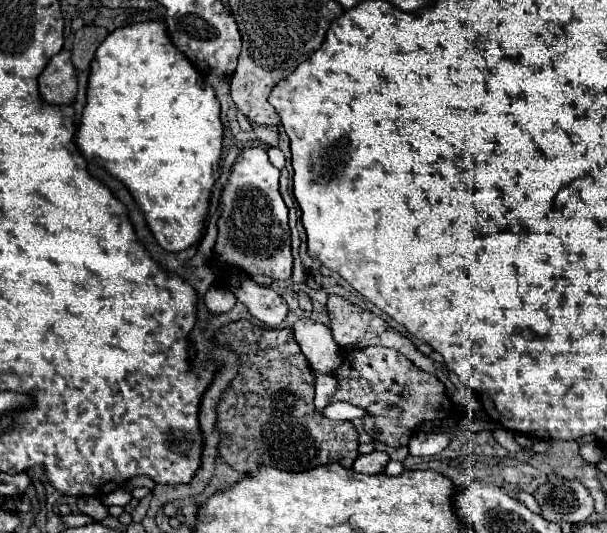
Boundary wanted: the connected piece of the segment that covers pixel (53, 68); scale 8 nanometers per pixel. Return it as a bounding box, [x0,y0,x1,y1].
[40,51,78,105]

